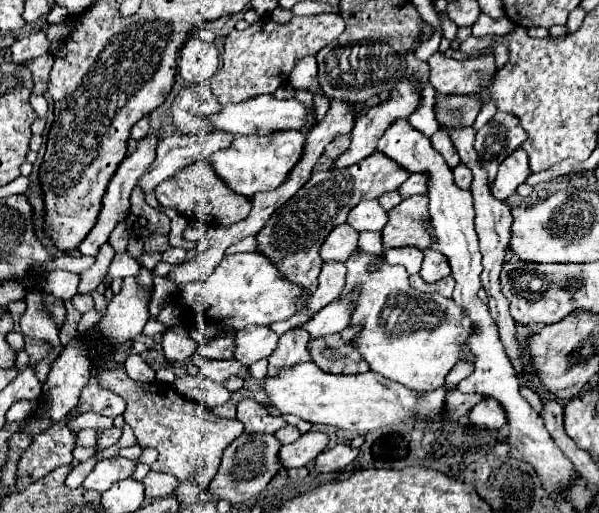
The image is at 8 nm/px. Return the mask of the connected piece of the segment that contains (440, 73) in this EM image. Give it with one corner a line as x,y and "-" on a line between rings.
435,52
429,58
429,68
429,84
439,96
471,94
475,86
485,90
497,72
493,56
455,60
447,58
443,52

